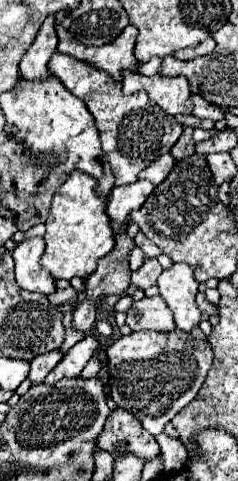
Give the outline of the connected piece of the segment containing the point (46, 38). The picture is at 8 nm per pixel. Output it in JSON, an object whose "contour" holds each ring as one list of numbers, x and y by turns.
{"contour":[[55,17,45,19,43,27,39,29,39,35,35,37,35,43,27,49,23,55,19,69,21,77,27,81,43,81,51,77,51,71,47,67,51,55,57,49,57,33,55,33]]}

